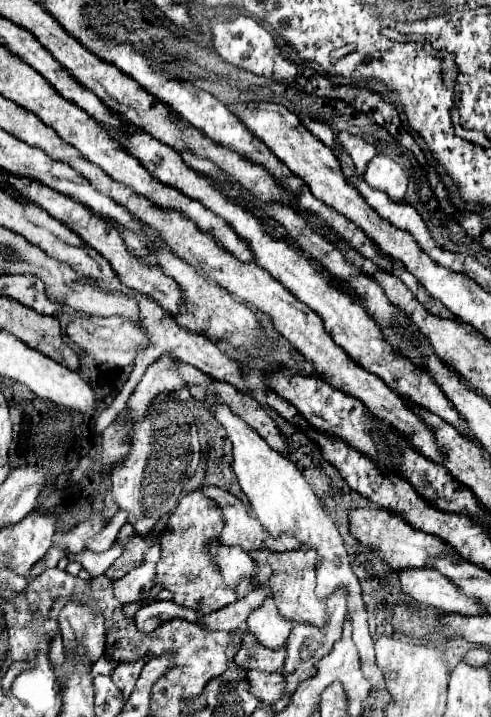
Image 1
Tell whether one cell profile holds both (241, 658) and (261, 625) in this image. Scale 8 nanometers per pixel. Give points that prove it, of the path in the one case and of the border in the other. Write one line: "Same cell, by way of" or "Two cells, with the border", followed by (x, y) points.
Two cells, with the border (245, 627), (250, 629), (255, 638), (264, 647), (277, 649), (287, 644)

